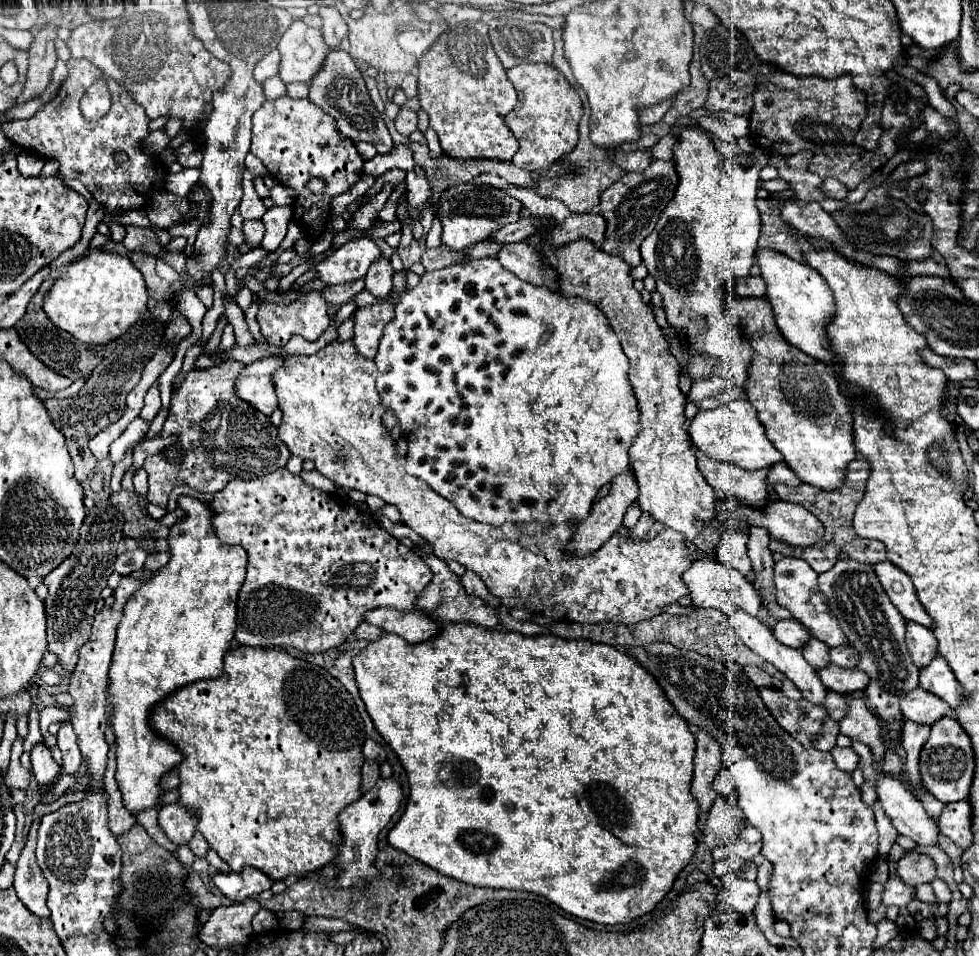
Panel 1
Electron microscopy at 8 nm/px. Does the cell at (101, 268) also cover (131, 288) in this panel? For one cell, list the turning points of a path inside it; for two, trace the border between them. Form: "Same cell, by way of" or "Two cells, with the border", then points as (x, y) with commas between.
Same cell, by way of (118, 279)

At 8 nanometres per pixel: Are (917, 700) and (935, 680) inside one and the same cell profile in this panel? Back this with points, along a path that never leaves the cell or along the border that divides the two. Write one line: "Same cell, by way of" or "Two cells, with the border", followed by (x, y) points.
Two cells, with the border (919, 686), (922, 686), (926, 691), (930, 691), (931, 694), (938, 695), (938, 697), (944, 699), (950, 705), (952, 711)

